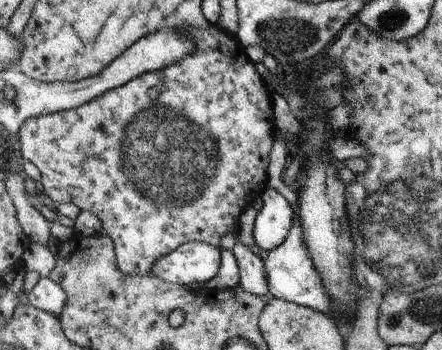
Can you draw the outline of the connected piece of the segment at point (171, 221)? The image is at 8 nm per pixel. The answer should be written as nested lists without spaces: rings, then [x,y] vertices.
[[[207,25],[206,27],[192,27],[192,26],[183,26],[178,28],[184,28],[183,33],[193,33],[192,40],[196,45],[196,49],[187,56],[184,56],[181,60],[166,66],[165,68],[143,73],[141,76],[130,80],[127,84],[123,86],[108,90],[104,92],[101,96],[82,104],[76,109],[69,109],[66,111],[59,111],[50,115],[43,115],[38,117],[31,117],[29,120],[26,120],[21,126],[19,131],[20,144],[22,146],[22,156],[26,161],[31,161],[37,168],[39,168],[41,173],[41,185],[43,186],[43,192],[47,197],[51,198],[56,204],[70,202],[74,205],[77,205],[81,211],[89,211],[94,215],[97,215],[102,222],[103,233],[106,234],[112,241],[114,241],[114,248],[117,250],[117,265],[120,271],[123,271],[126,275],[149,275],[153,272],[153,266],[159,258],[162,258],[163,255],[169,255],[170,252],[173,252],[175,249],[178,249],[182,244],[187,243],[188,241],[203,241],[201,238],[201,232],[235,232],[237,222],[237,216],[243,212],[243,208],[247,204],[253,202],[253,198],[257,196],[257,192],[261,194],[265,188],[265,182],[267,182],[267,164],[269,164],[269,150],[273,148],[273,106],[271,106],[271,100],[269,100],[269,92],[265,88],[265,82],[261,76],[261,72],[257,72],[257,68],[253,64],[249,64],[247,60],[247,54],[245,54],[245,47],[239,42],[238,36],[227,30],[220,28],[216,25]]]

